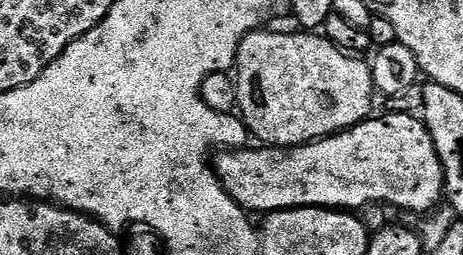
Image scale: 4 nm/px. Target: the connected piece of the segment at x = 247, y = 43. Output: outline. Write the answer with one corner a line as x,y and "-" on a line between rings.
262,28
252,30
243,40
243,44
239,44
239,52
237,53
237,64
235,67
235,81
237,84
237,110
245,127
249,129
250,135
254,139
257,138
258,143
264,144
269,148
288,148
290,146
305,146
309,142
318,142
320,138
329,138
332,134
340,134
342,130
349,130
353,126
358,126
366,118
370,117
373,106
373,98
375,99
375,91
373,88
373,71
370,63
364,57
354,56
345,53
335,44
331,44
329,39
317,32
296,32
297,34
280,34
277,30
269,30
273,28

